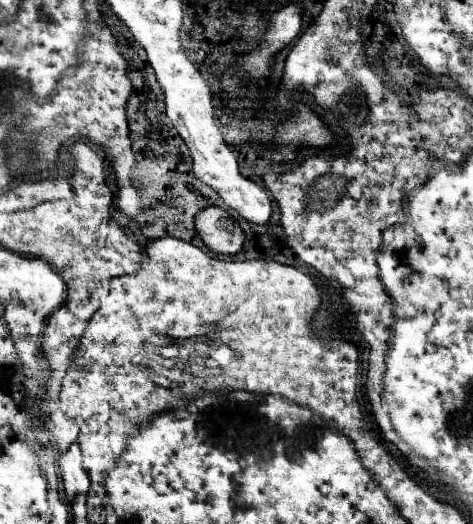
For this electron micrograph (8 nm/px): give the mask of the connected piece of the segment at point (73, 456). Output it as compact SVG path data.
M76 443L70 445L70 449L62 453L58 463L60 463L60 475L62 475L66 497L72 501L78 493L86 493L90 487L90 479L82 467L80 447Z

